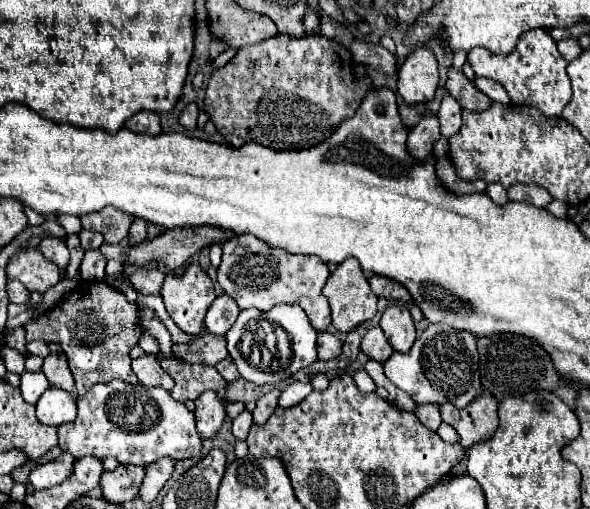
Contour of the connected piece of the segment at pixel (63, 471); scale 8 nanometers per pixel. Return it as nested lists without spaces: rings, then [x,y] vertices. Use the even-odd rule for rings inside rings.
[[[60,453],[60,457],[56,457],[48,463],[36,465],[30,471],[30,483],[34,485],[36,491],[54,487],[72,473],[72,465],[74,465],[74,457],[70,453]]]

